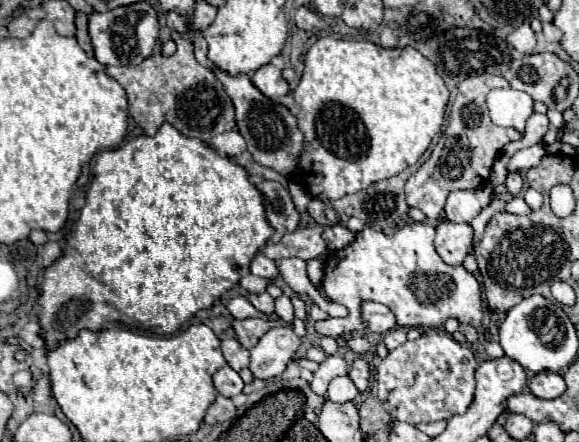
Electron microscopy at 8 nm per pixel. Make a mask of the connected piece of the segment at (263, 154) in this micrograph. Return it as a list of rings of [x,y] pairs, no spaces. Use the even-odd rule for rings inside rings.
[[[198,33],[194,37],[194,49],[196,49],[198,63],[212,69],[214,75],[218,77],[218,81],[224,85],[226,93],[230,95],[230,99],[232,99],[232,103],[236,107],[238,131],[246,139],[248,151],[254,157],[254,161],[264,165],[264,167],[270,167],[270,169],[278,171],[284,177],[290,177],[294,173],[294,169],[298,167],[298,159],[300,159],[300,155],[304,151],[304,143],[306,143],[302,131],[298,129],[296,117],[290,113],[290,109],[286,105],[282,105],[282,103],[276,105],[266,95],[262,95],[254,87],[254,83],[250,81],[248,75],[226,75],[226,71],[214,67],[214,63],[210,63],[210,59],[206,57],[206,41]]]

